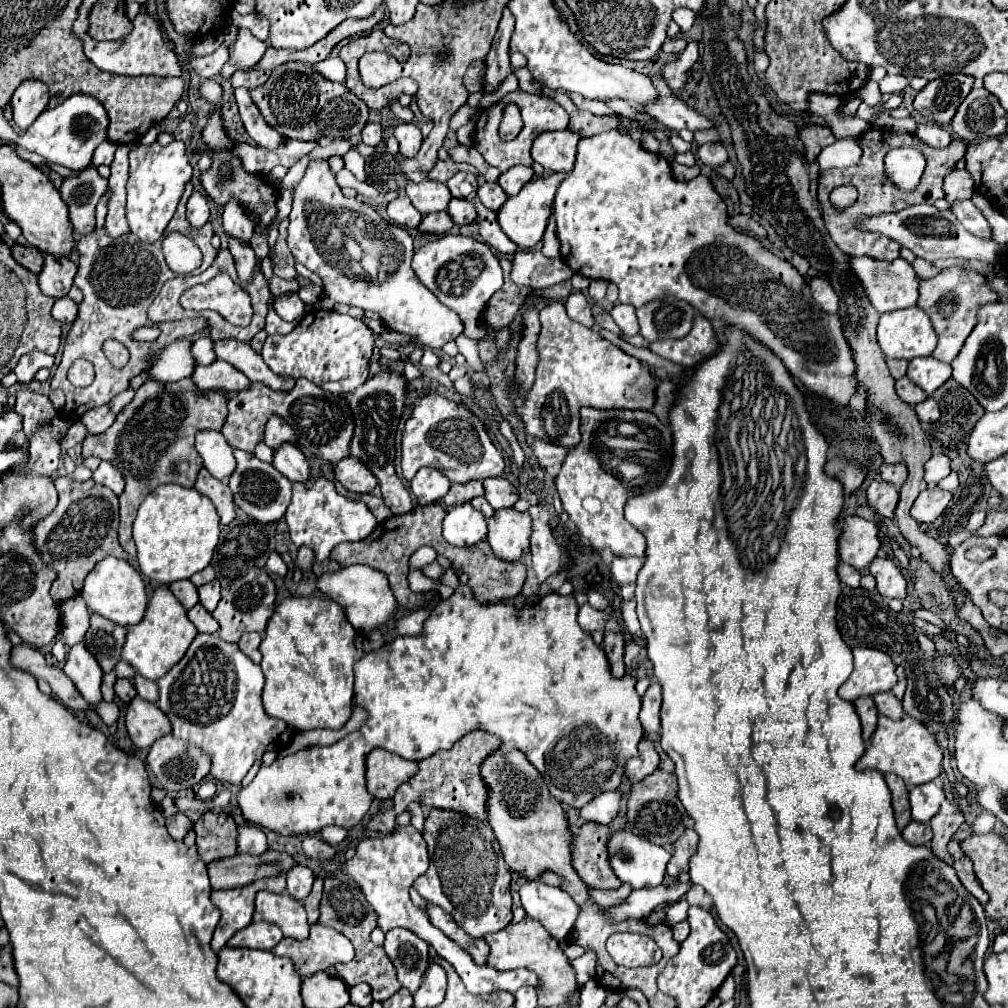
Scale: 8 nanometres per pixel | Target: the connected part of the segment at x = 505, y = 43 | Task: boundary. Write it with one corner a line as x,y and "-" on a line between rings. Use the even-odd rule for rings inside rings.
509,9
503,11
503,19
499,23
497,35
491,43
491,51
487,53
487,73
485,73
485,93
495,93
499,85
505,81
507,75
513,73
511,61
509,61
509,39
515,27
515,19
509,13

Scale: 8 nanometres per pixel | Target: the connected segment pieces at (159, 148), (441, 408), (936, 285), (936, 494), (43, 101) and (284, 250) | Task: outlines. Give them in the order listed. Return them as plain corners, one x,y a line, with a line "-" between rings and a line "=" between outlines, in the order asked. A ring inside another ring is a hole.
171,141
169,145
139,145
129,153
129,181
127,181
127,221
131,233
145,243
155,243
163,237
163,231
175,215
177,203
183,197
185,185
191,181
191,165
185,155
183,141
=
427,391
425,395
415,397
411,415
405,423
401,451
401,469
407,481
413,479
419,467
435,467
451,483
501,477
505,469
505,461
497,447
491,443
491,437
485,431
485,423
465,405
449,401
437,391
=
951,267
933,279
921,281
919,293
921,295
919,295
917,305
929,315
929,319
935,327
935,333
939,337
933,357
939,361
947,361
947,363
951,363
955,359
955,355
959,355
965,339
973,331
973,327
977,323
977,319
975,319
977,307
983,303
997,301
997,295
995,295
995,291
991,291
987,287
985,277
973,269
967,269
967,267
=
925,489
919,493
911,515
917,519
917,523
933,523
941,516
951,501
951,493
943,489
=
35,79
23,81
11,97
13,121
17,123
17,127
27,129
43,113
43,109
47,109
47,103
49,103
49,89
45,83
=
284,219
279,225
279,237
277,239
277,245
275,245
275,251
271,255
271,261
273,261
273,273
277,277
283,277
283,279
297,279
297,271
295,271
295,259
287,247
287,235
288,235
289,219

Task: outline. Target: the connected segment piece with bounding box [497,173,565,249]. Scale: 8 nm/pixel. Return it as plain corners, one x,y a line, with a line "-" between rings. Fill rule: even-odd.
551,173
547,177
535,177
531,179
515,197
509,197
503,207
497,211
497,221
501,231
521,249
531,249
543,239
543,231
547,227
547,219
551,215
551,203
555,197
555,191
565,175
563,173

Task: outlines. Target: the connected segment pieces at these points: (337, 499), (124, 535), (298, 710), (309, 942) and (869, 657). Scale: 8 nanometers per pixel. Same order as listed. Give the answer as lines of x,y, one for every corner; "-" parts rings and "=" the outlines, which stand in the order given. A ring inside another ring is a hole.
323,475
309,479
307,483
293,483
291,505
285,513
285,523
291,533
291,541
295,547
311,547
315,553
315,561
327,561
331,549
343,541
361,541
371,535
377,527
375,515
369,507
359,499
349,499
335,491
333,481
=
181,379
175,383
147,381
135,399
121,409
115,423
95,437
85,437
81,455
99,457
103,461
115,463
123,471
125,491
119,495
119,543
135,557
135,543
131,537
133,521
141,501
163,483
179,483
183,487
193,487
199,469
203,467
193,441
199,429
221,429
227,417
227,399
221,393
209,391
201,393
195,389
191,379
=
289,597
275,607
261,641
261,669
265,675
263,707
269,717
283,719
289,727
299,731
309,729
341,729
353,713
353,665
359,661
355,647
357,631
347,623
343,607
331,603
331,599
319,597
=
321,923
311,927
311,935
305,941
285,937
273,949
279,957
289,957
301,977
309,977
317,971
327,971
337,963
349,963
355,957
355,949
351,941
=
855,647
855,669
849,679
839,687
839,695
845,701
855,701
865,695
875,695
879,691
891,691
897,683
895,663
887,653
869,647

